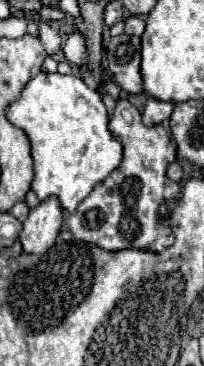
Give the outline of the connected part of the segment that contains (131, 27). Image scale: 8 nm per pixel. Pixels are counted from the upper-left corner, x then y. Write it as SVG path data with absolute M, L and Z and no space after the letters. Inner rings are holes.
M129 16L125 20L125 32L131 34L131 36L141 36L145 30L145 20L141 18L135 18L135 16Z

